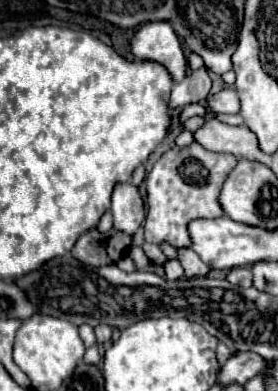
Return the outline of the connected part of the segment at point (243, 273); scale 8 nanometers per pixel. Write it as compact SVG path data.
M232 268L226 274L226 280L230 284L240 286L240 288L250 288L252 286L252 272L250 272L250 268Z

